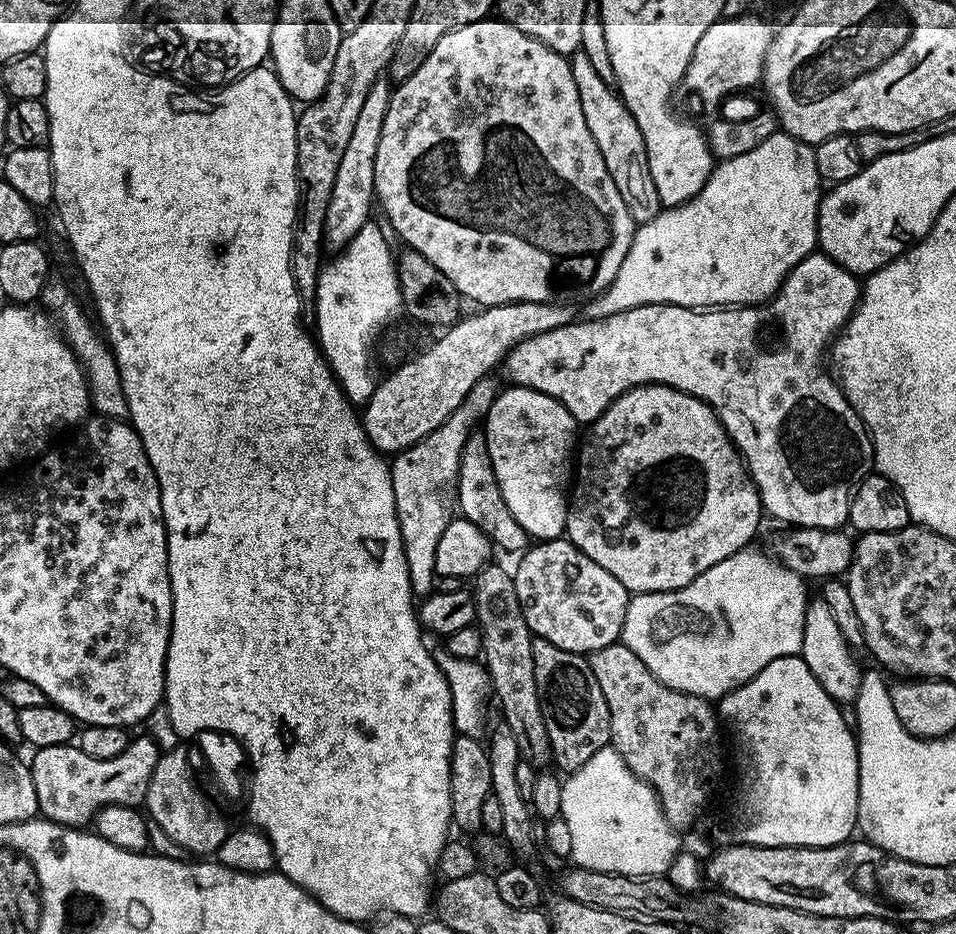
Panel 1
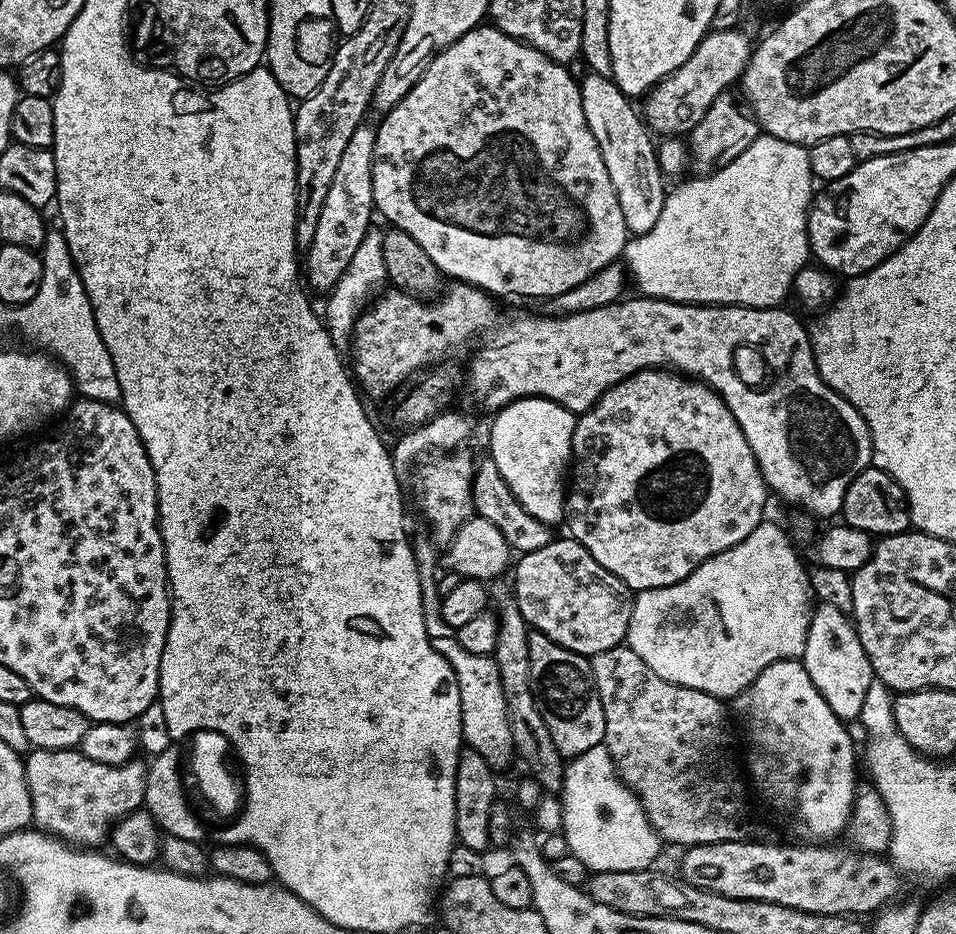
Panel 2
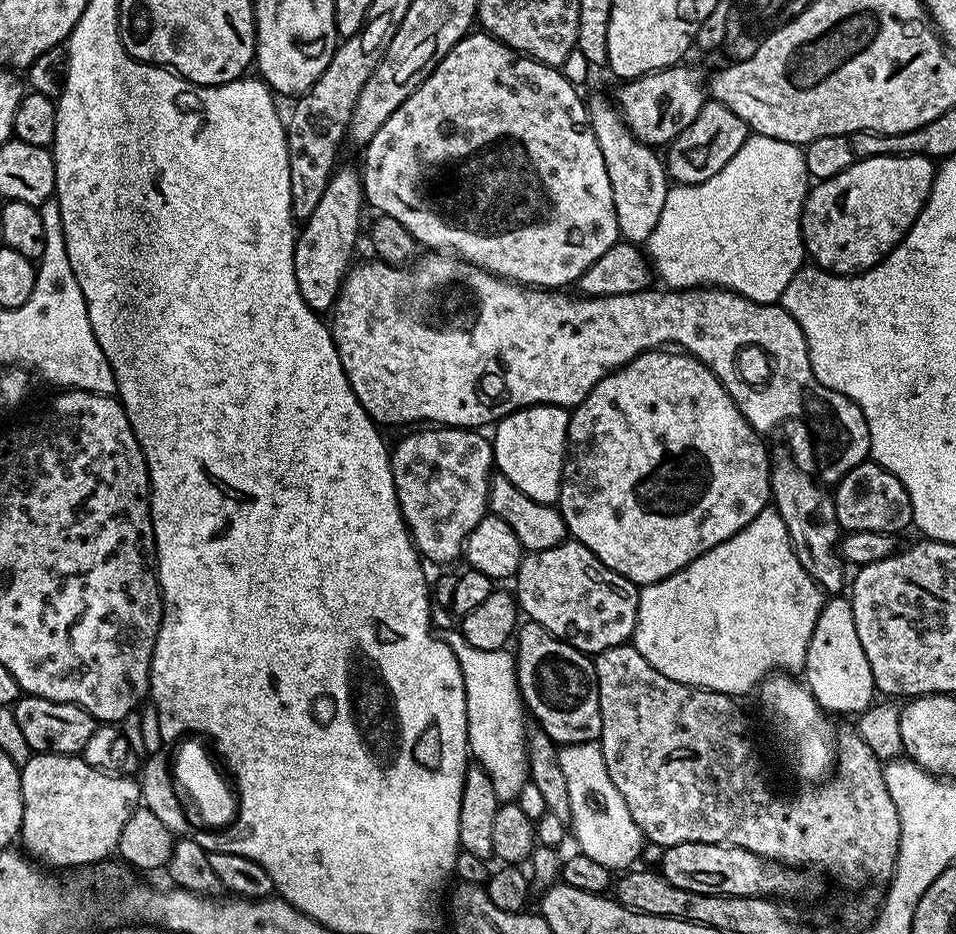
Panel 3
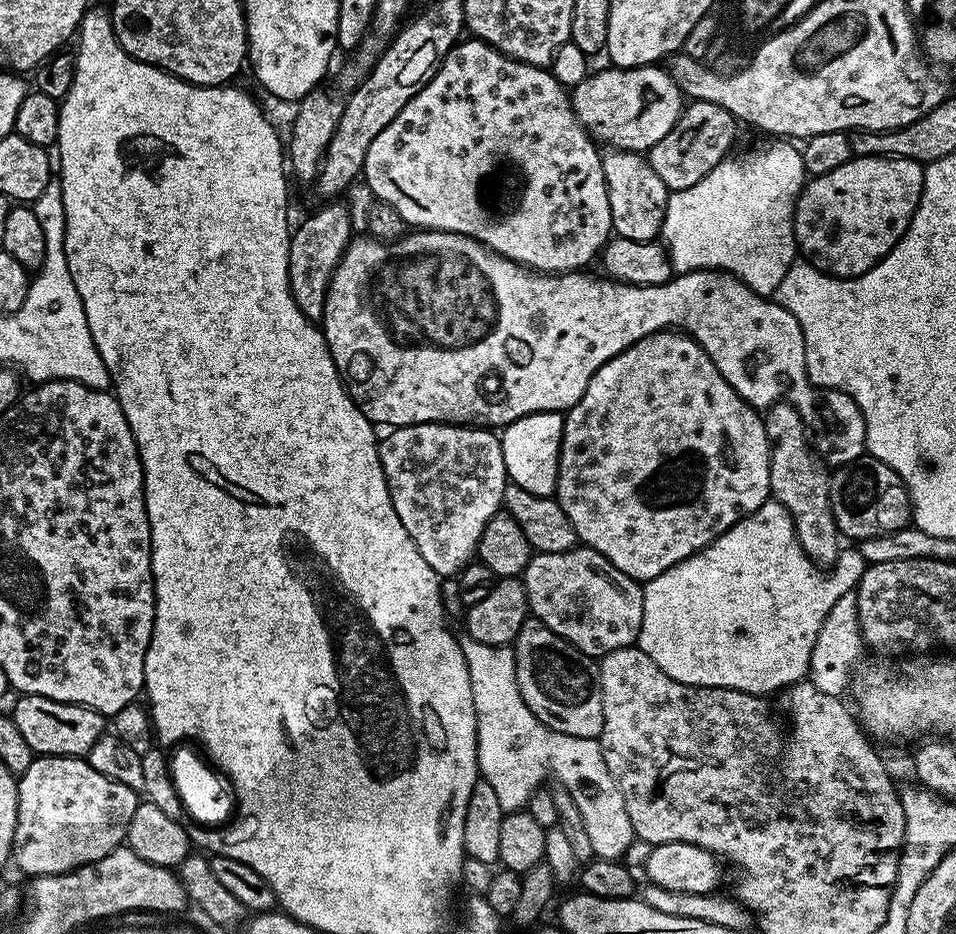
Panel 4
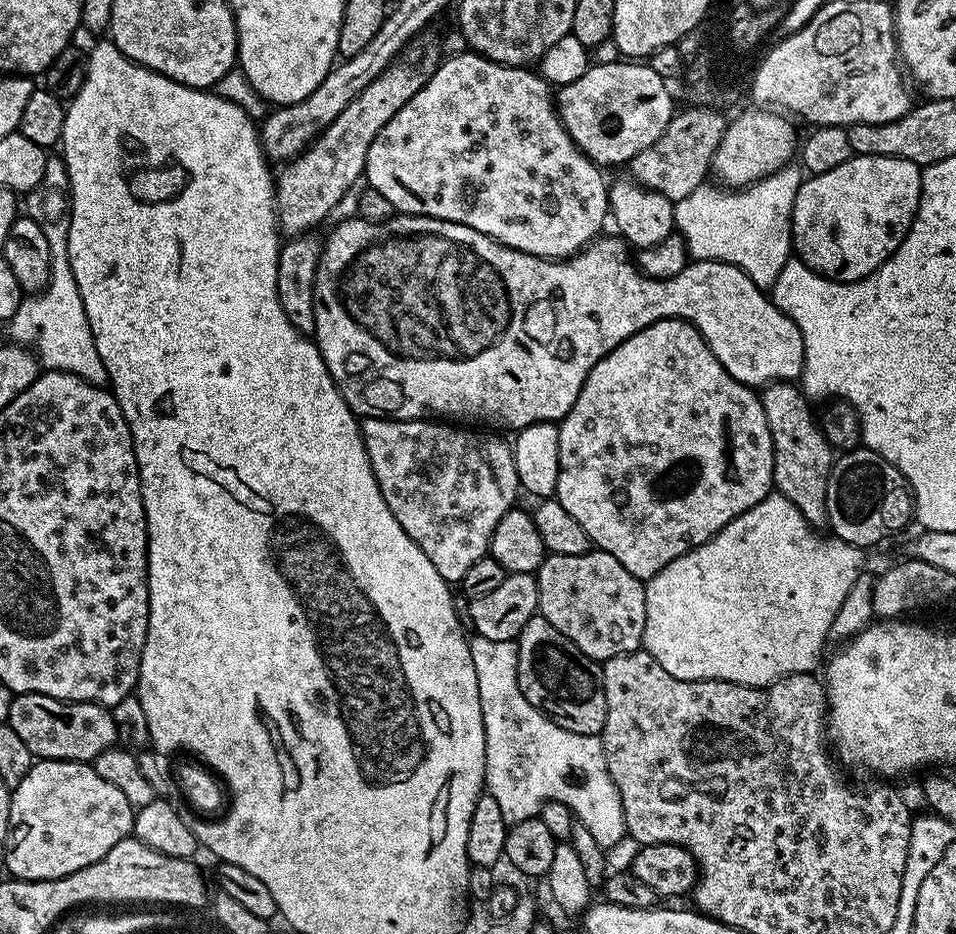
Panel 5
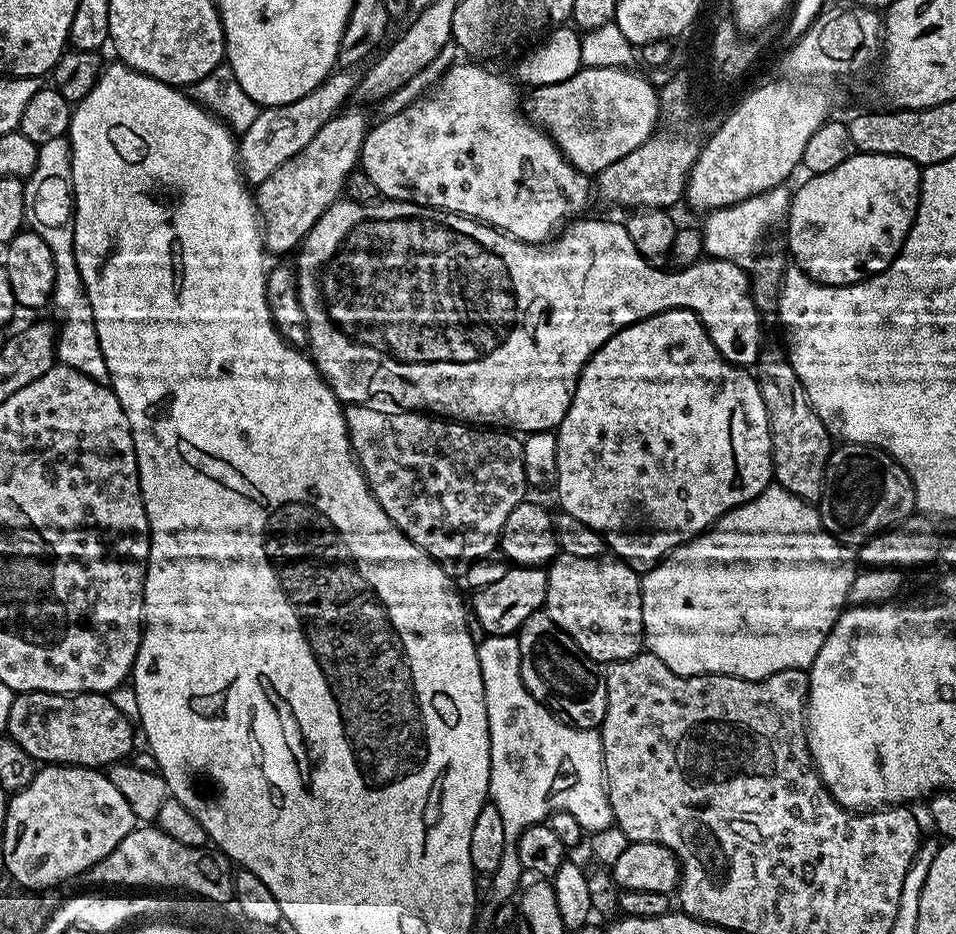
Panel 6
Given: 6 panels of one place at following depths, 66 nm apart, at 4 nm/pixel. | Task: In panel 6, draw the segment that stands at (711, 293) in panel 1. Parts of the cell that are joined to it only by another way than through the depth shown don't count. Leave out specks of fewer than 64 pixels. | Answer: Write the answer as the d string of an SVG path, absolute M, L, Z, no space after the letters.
M787 187L771 188L760 192L756 196L746 198L737 204L731 204L725 208L714 208L707 213L708 216L702 223L704 233L704 250L709 257L718 260L747 261L757 255L760 243L764 235L771 228L776 228L785 223L790 203L790 192Z

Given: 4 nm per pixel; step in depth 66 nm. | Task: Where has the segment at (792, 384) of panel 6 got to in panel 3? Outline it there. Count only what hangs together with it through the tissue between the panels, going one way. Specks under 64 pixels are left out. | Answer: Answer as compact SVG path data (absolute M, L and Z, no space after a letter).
M787 459L780 460L777 464L775 461L770 468L772 473L771 499L774 501L776 513L780 515L782 522L786 522L786 530L792 539L792 549L794 554L798 554L798 562L802 562L802 570L806 570L806 574L810 574L810 578L814 578L814 582L824 593L843 593L846 588L846 576L844 580L846 564L838 551L842 539L842 529L838 522L833 493L819 479L812 480L813 473L802 470L801 465L795 459Z

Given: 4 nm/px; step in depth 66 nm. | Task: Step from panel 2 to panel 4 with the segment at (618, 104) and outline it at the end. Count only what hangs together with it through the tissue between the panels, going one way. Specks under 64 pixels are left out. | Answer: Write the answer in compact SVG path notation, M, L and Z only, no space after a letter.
M608 150L602 156L602 170L610 198L613 233L631 240L657 239L664 224L670 193L662 178L654 174L650 162L638 152Z

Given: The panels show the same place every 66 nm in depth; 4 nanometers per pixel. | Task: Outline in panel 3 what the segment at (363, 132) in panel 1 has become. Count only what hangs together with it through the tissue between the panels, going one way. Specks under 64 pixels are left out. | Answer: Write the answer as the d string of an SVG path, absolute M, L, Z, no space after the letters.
M337 167L332 173L322 202L314 206L314 214L303 221L296 238L294 250L294 274L298 278L298 290L312 311L324 314L340 297L340 287L353 267L352 255L356 252L356 239L360 236L360 219L364 216L366 201L361 173L352 168Z

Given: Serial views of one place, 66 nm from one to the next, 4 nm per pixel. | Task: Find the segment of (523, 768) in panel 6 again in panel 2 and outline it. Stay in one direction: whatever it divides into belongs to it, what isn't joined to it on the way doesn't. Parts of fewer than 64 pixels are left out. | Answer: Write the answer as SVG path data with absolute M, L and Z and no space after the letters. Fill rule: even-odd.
M444 634L448 636L436 636L433 635L431 637L432 645L436 647L438 650L438 654L442 654L447 658L447 660L450 662L450 666L454 670L454 674L458 678L458 698L462 702L462 740L467 747L473 748L475 752L478 754L482 754L483 756L488 759L489 764L492 765L493 769L501 770L500 768L504 768L508 764L508 759L511 761L514 756L514 749L512 746L512 735L510 734L510 722L508 721L508 711L506 710L506 698L502 694L502 678L498 674L498 666L495 662L485 662L481 656L478 654L470 654L470 650L462 650L462 646L455 638L455 635L452 634ZM603 744L567 761L562 803L563 835L570 852L582 860L589 873L642 870L655 865L662 841L650 826L640 799L621 782L608 749Z

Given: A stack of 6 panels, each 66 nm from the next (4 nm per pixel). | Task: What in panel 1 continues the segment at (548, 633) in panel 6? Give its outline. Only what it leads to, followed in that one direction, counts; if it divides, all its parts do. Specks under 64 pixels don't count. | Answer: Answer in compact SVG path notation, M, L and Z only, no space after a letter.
M533 639L534 682L538 682L538 694L542 702L542 714L546 722L546 734L552 743L552 760L564 774L577 772L600 748L609 747L610 710L594 670L590 670L587 659L579 652L562 650L554 642Z

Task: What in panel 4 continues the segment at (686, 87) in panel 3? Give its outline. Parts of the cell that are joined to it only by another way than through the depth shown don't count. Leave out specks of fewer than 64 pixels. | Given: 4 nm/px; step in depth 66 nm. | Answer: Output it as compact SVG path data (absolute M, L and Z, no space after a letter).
M644 64L641 68L607 67L601 72L593 71L571 89L576 119L593 140L608 144L604 146L609 149L647 153L670 134L685 107L685 97L663 67L655 64Z

